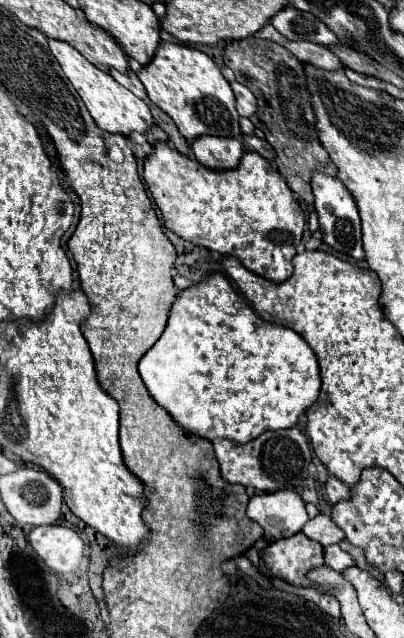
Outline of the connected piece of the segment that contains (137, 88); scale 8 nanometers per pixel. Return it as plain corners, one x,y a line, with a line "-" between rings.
130,69
128,71
128,75
120,75
118,71
110,71
110,75
118,81
118,83
122,83
126,89
130,89
136,97
140,97
140,99
148,99
148,95
146,95
146,89
144,89
144,85
140,83
140,79
136,77
136,73

